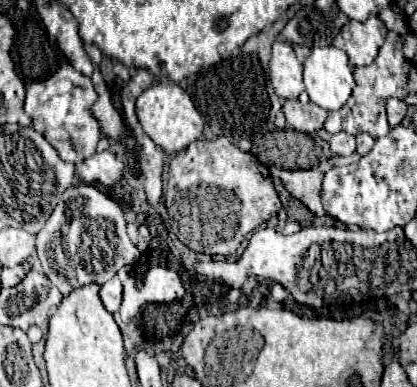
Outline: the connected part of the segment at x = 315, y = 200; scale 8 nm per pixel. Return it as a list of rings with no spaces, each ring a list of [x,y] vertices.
[[[271,168],[273,176],[279,176],[283,186],[291,196],[301,200],[315,216],[323,216],[325,210],[321,206],[321,182],[323,172],[319,168],[311,170],[279,170]]]

